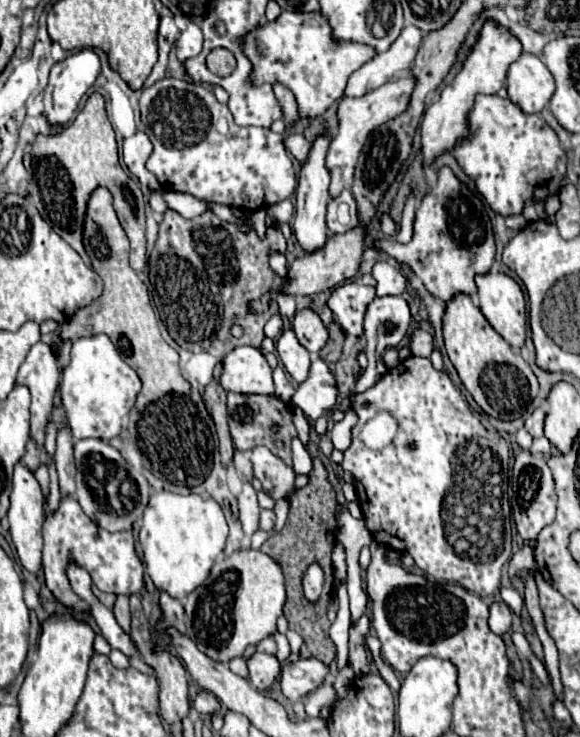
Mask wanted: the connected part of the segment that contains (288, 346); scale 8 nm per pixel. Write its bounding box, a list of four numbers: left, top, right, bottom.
[276,330,310,384]

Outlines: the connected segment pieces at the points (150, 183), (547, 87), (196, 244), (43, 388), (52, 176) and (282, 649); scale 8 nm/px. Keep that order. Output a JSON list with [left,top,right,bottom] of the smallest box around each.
[[122,132,158,190],[508,52,554,114],[150,210,286,358],[16,342,60,448],[24,92,146,272],[274,632,290,662]]

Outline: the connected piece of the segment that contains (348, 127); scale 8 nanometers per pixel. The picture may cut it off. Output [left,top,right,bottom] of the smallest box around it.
[326,76,414,196]

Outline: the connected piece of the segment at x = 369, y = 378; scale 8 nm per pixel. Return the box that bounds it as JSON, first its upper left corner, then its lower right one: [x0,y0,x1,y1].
[354,296,410,392]

